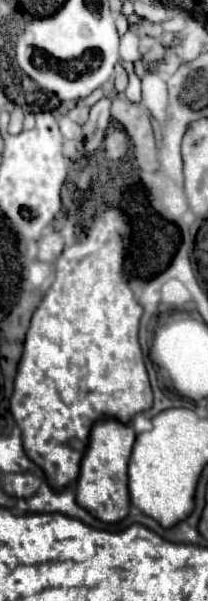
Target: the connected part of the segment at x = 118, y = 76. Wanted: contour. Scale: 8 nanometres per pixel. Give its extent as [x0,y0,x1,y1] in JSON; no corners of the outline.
[114,64,128,94]

